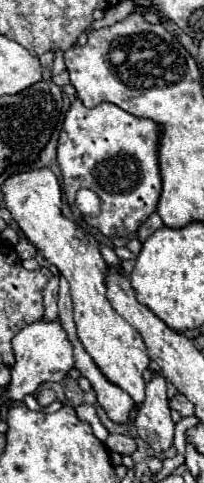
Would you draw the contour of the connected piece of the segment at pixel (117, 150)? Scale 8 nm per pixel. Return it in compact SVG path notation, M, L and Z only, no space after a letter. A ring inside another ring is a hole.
M76 99L66 113L58 143L58 165L70 209L106 237L128 237L136 233L156 211L162 191L158 163L160 135L162 127L152 119L134 117L114 103L84 107L84 103ZM80 187L92 189L102 199L102 213L98 217L84 217L78 213L74 195Z

